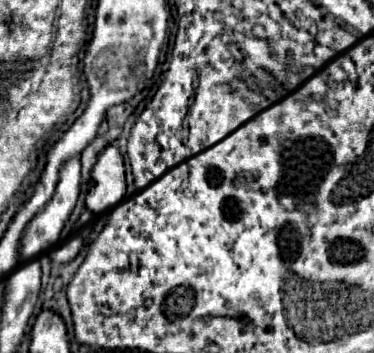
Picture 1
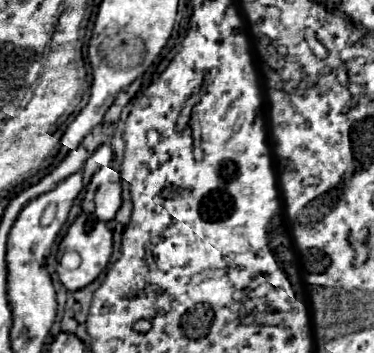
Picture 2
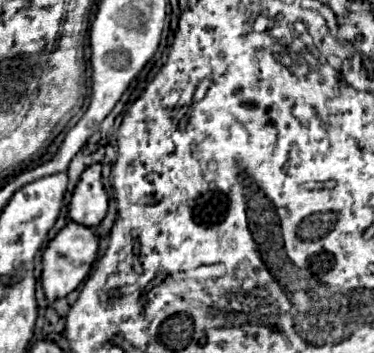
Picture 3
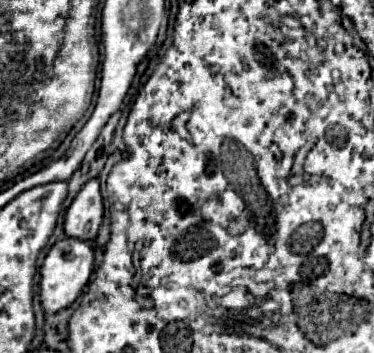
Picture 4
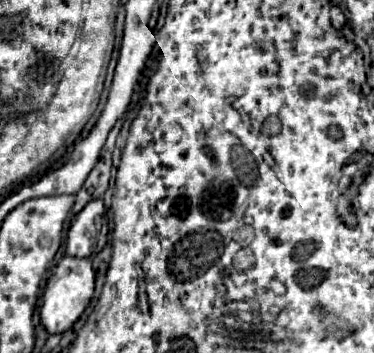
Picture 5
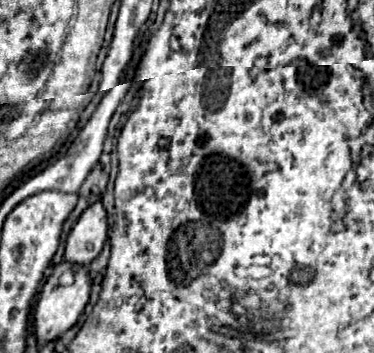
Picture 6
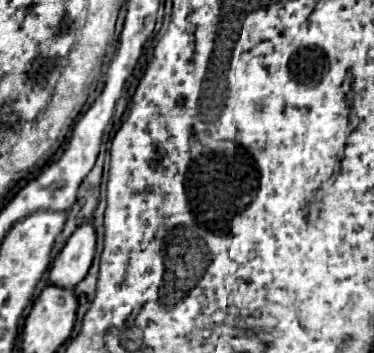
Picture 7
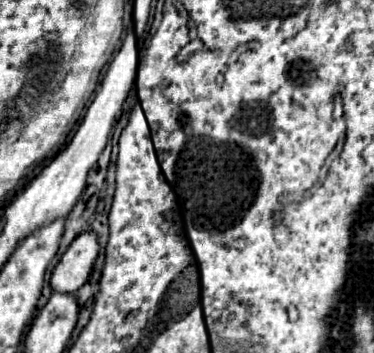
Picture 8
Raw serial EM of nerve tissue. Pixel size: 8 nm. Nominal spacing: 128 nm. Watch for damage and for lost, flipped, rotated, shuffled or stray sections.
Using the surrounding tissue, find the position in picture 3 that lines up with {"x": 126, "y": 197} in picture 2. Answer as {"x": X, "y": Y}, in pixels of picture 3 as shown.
{"x": 115, "y": 193}

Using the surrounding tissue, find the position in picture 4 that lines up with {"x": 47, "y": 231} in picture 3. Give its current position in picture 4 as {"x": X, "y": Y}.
{"x": 46, "y": 234}

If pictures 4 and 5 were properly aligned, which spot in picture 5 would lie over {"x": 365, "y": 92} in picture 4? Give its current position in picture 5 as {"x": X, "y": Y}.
{"x": 359, "y": 86}

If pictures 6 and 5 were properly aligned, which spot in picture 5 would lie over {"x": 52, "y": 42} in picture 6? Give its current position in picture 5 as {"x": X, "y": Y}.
{"x": 64, "y": 47}

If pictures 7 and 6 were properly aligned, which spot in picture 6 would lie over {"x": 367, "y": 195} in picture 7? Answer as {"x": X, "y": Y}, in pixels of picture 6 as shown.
{"x": 372, "y": 202}

